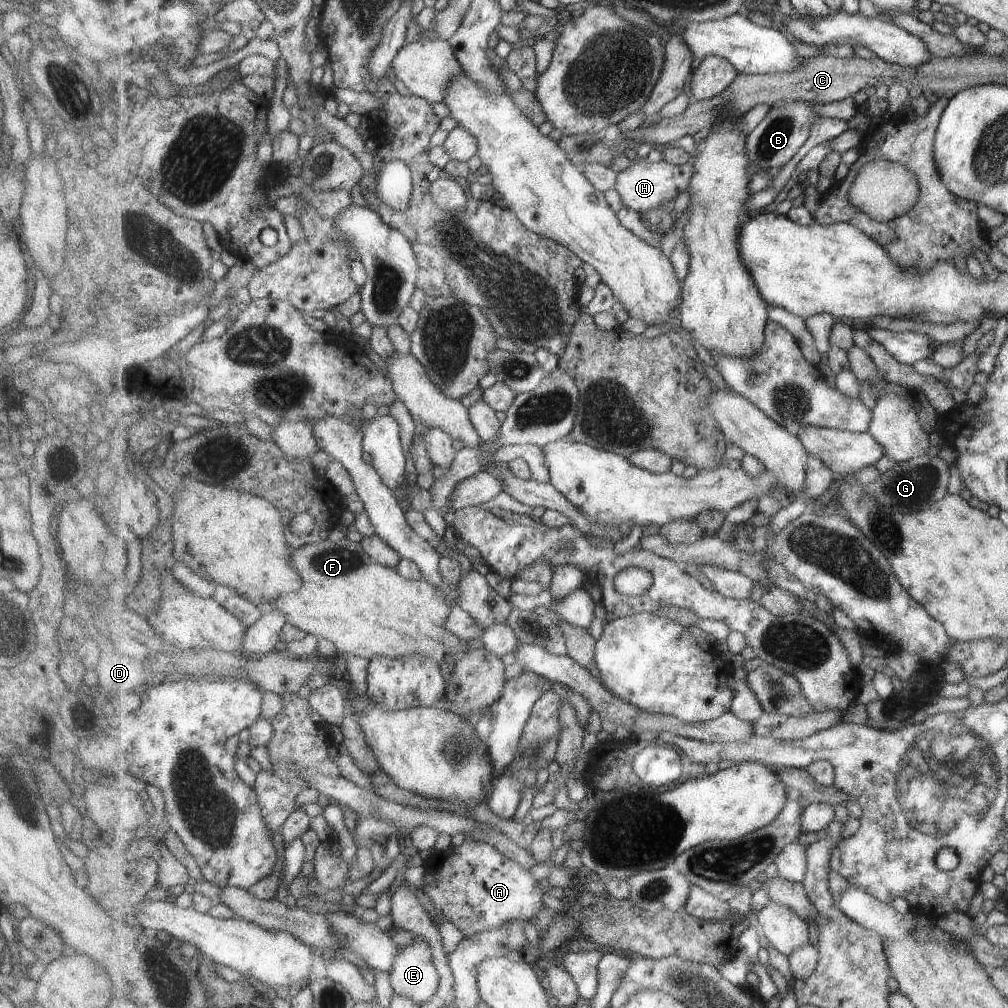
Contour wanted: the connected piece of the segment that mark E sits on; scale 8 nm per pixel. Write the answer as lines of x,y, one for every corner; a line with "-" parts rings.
420,935
407,946
401,946
393,970
388,974
394,992
420,1005
437,994
441,982
433,964
431,945

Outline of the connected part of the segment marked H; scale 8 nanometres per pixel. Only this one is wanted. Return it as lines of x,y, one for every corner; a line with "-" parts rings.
642,158
631,162
630,166
619,172
617,176
617,186
615,190
619,194
625,207
635,210
635,212
647,212
661,208
675,200
681,192
685,192
690,187
690,180
695,174
693,162
688,160
684,165
675,166
665,162
665,160
656,163
649,163

